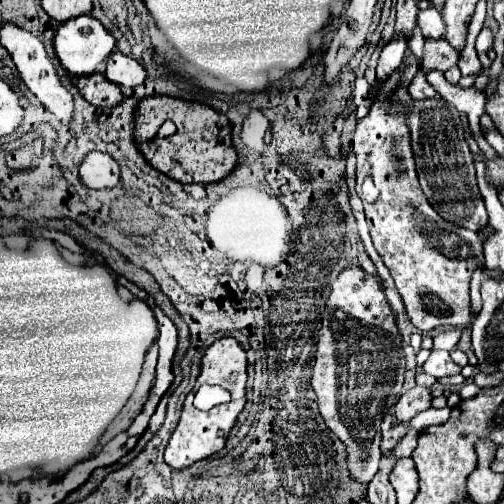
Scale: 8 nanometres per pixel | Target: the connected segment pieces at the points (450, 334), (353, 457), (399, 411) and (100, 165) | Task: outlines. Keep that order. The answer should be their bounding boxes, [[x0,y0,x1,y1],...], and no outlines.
[[433,328,461,350],[311,268,405,482],[395,373,436,424],[79,152,121,190]]

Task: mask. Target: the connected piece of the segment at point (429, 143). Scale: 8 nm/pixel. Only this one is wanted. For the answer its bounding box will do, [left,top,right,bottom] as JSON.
[393,52,487,232]

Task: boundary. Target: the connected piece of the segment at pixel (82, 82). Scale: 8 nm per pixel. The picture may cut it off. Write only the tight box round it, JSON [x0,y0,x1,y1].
[73,72,123,108]

